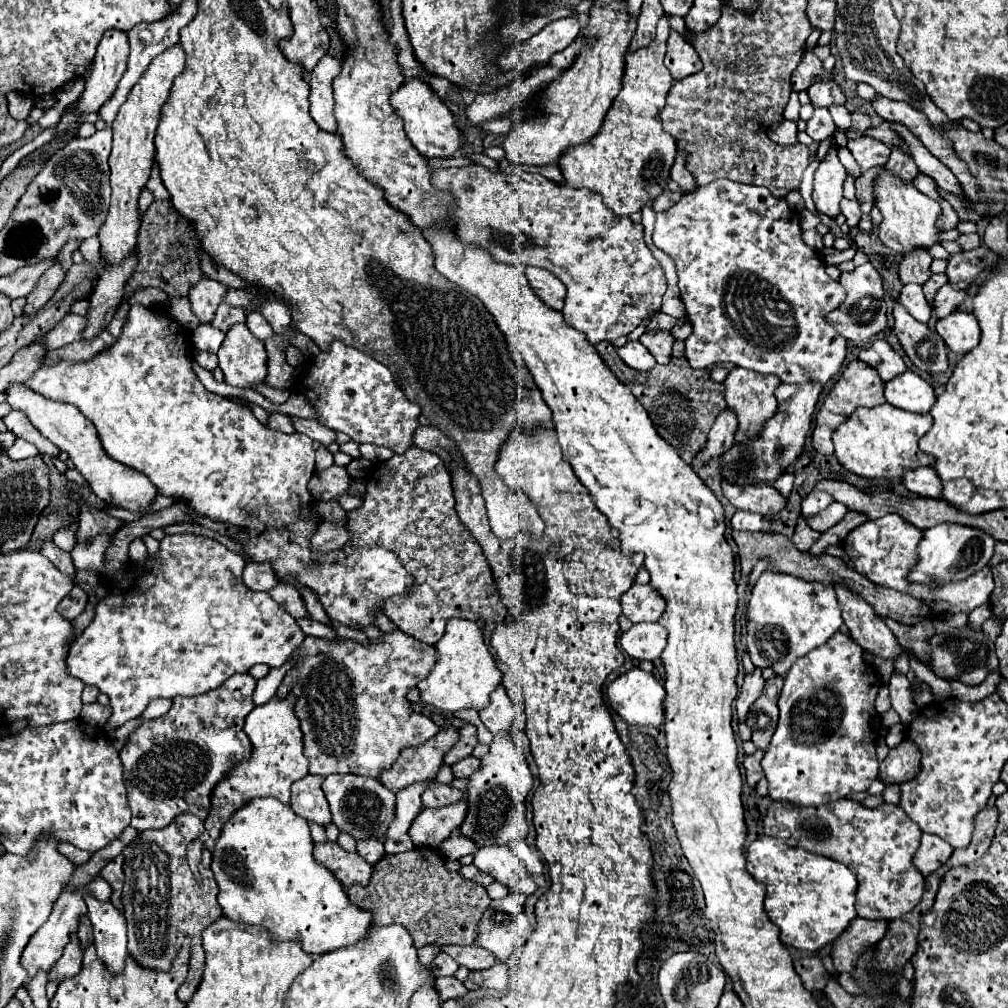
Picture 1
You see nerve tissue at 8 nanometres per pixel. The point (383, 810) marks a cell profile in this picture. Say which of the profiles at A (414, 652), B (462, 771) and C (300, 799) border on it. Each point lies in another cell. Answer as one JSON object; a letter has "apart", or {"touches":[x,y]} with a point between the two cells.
{"A":{"touches":[353,773]},"B":"apart","C":{"touches":[326,799]}}

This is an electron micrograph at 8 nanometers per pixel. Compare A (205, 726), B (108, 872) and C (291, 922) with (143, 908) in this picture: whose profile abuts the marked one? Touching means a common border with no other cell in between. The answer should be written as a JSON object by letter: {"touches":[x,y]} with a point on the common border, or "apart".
{"A":{"touches":[172,820]},"B":{"touches":[123,881]},"C":{"touches":[216,883]}}

